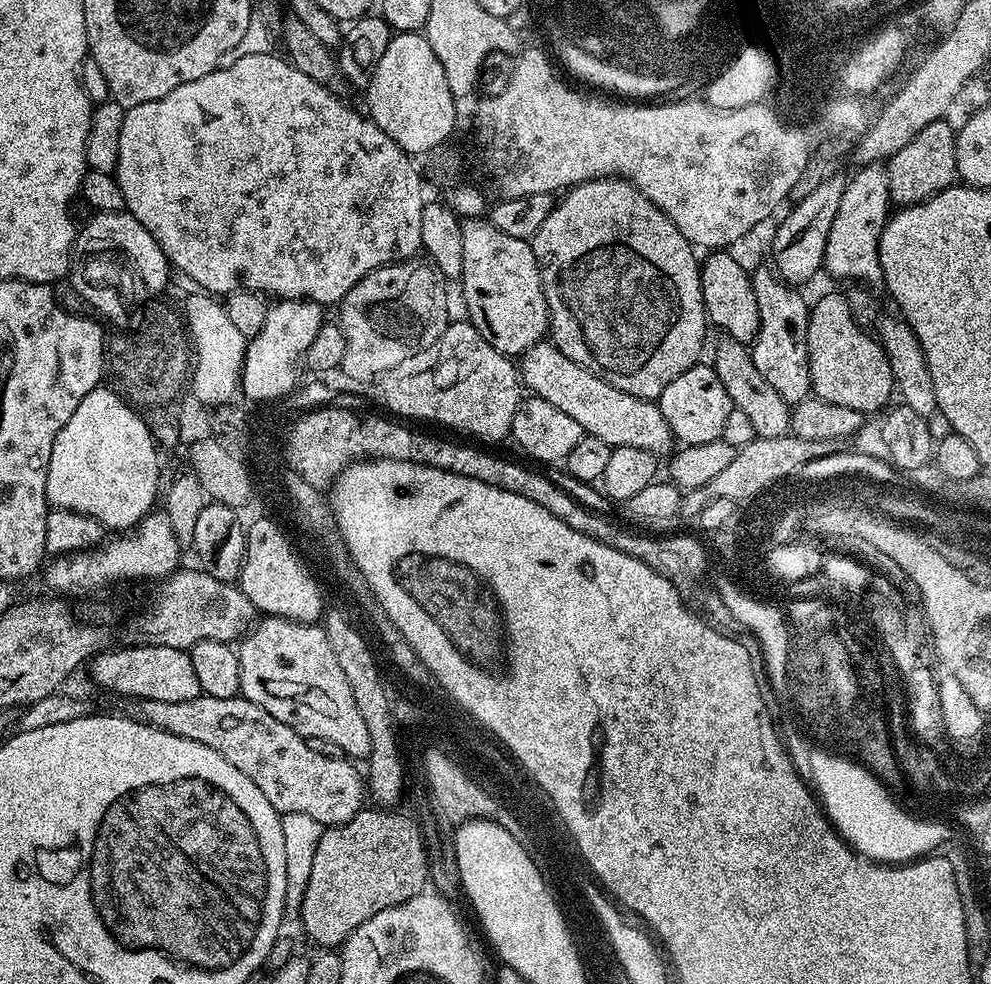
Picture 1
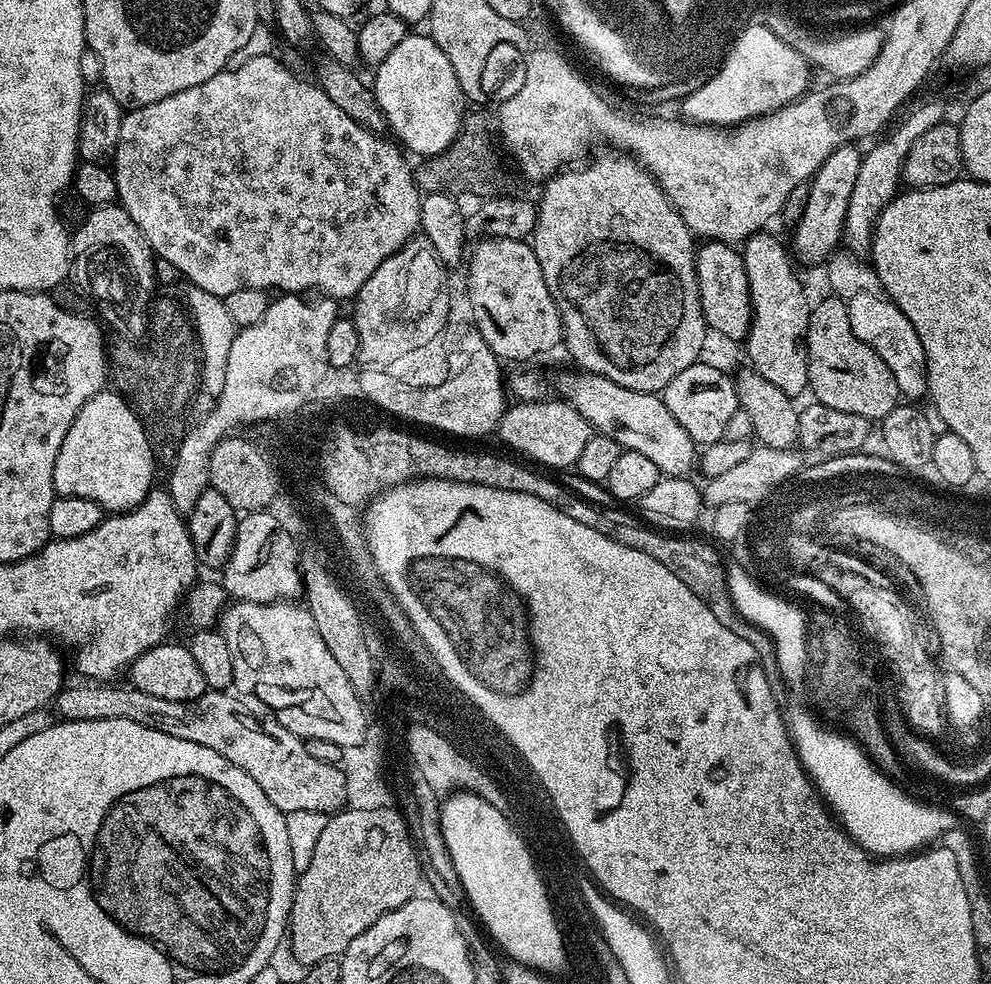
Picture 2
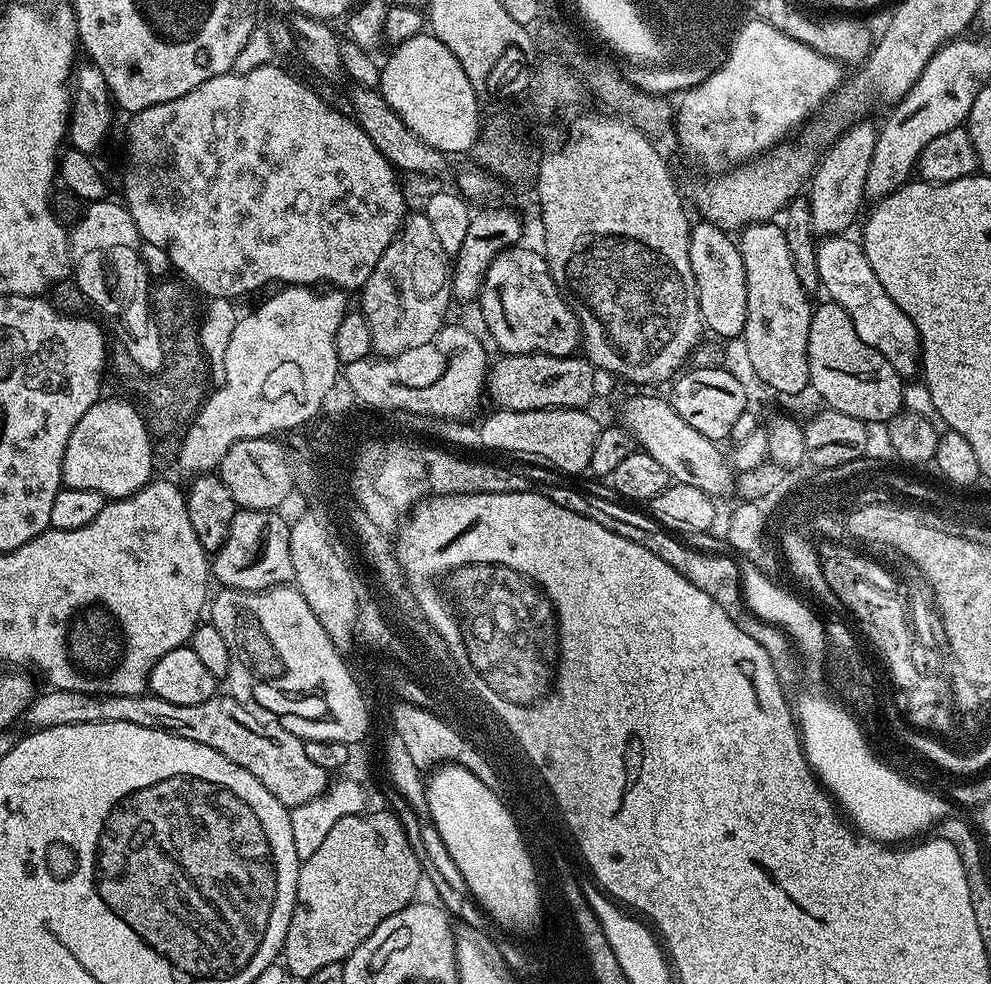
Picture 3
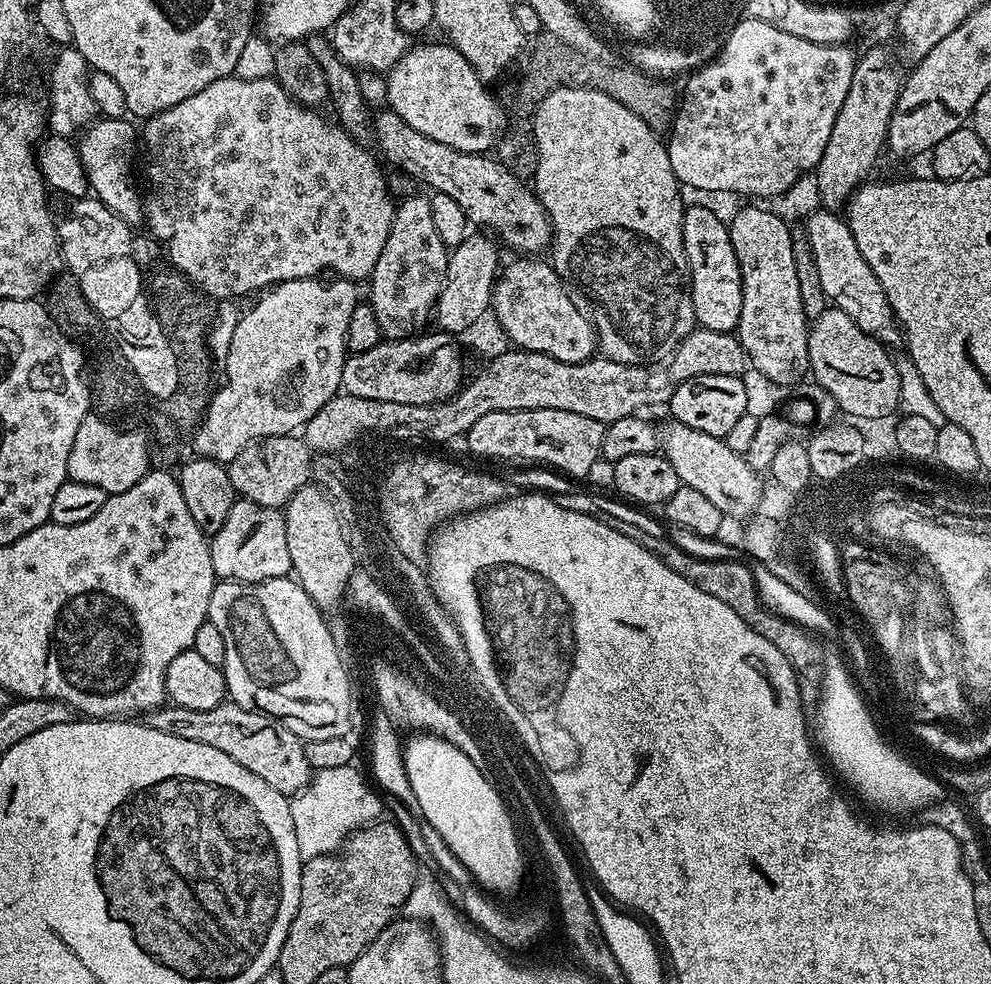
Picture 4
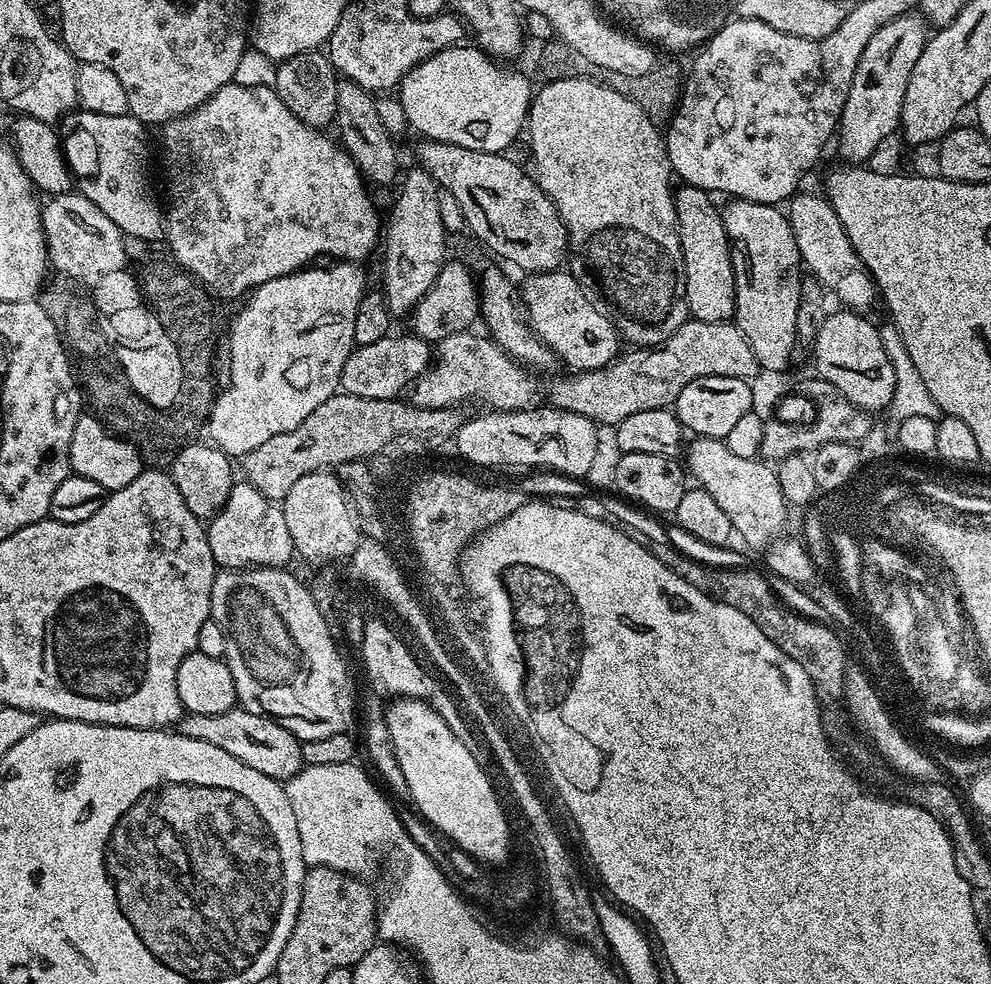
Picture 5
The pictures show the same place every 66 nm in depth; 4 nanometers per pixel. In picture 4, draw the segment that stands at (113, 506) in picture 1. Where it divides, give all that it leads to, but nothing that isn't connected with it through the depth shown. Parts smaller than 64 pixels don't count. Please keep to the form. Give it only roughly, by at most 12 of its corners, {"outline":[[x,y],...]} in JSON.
{"outline":[[87,416],[68,479],[130,490],[150,470],[144,432]]}

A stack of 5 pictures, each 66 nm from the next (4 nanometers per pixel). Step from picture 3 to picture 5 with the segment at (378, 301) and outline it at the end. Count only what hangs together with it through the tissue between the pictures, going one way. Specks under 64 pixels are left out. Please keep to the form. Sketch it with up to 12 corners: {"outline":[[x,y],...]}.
{"outline":[[405,171],[382,232],[384,301],[407,317],[444,269],[441,189]]}

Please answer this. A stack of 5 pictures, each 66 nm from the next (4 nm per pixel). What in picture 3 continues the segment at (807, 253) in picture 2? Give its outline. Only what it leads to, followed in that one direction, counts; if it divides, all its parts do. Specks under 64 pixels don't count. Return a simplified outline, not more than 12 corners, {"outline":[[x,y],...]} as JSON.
{"outline":[[847,125],[807,197],[812,231],[847,233],[860,207],[877,125]]}

